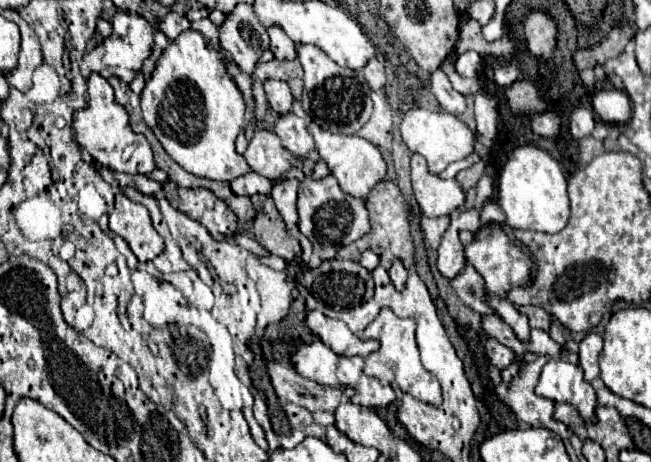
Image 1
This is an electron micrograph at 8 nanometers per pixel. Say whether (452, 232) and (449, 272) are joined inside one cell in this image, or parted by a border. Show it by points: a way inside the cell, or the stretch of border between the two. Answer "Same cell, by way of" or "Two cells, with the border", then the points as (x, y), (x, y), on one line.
Same cell, by way of (450, 252)

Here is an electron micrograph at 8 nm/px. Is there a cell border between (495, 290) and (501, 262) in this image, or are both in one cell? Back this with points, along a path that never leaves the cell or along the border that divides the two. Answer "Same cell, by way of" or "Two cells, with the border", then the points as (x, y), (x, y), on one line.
Same cell, by way of (501, 276)

